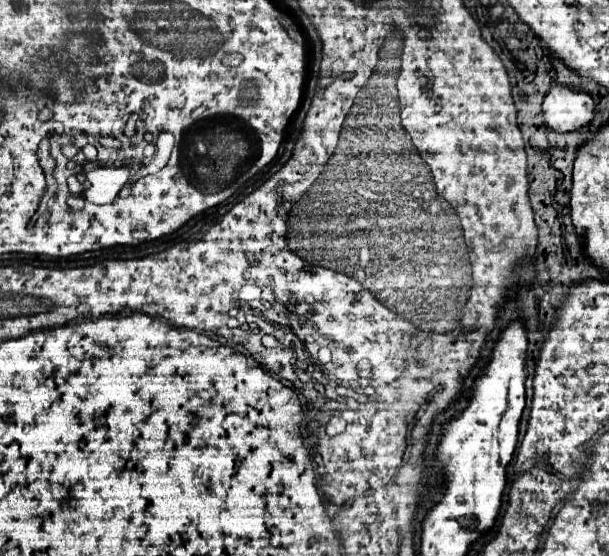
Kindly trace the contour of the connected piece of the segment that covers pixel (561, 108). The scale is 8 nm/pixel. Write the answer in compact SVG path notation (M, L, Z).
M551 86L549 94L543 100L543 124L559 134L589 126L593 120L593 112L593 98L567 86Z

